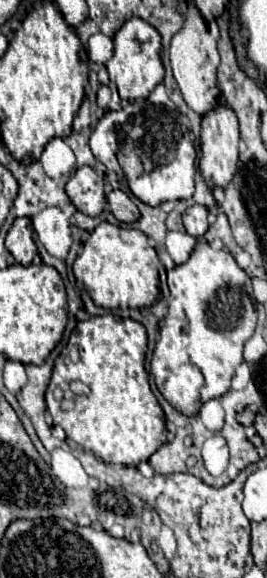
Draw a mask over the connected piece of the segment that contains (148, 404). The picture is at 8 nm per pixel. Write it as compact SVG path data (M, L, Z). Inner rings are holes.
M112 315L104 317L90 317L86 321L80 321L76 325L76 339L78 339L78 359L72 357L58 357L52 371L52 381L46 391L46 405L56 425L60 425L66 435L82 445L86 451L92 451L96 457L100 457L106 463L124 463L124 465L138 465L140 461L148 459L164 441L166 441L166 419L164 411L154 397L148 381L148 372L145 368L146 355L149 353L146 347L146 329L132 319L114 319ZM72 379L80 379L88 383L90 397L88 399L76 399L74 397L74 411L60 411L52 391L56 387L62 387L68 393L68 383Z

